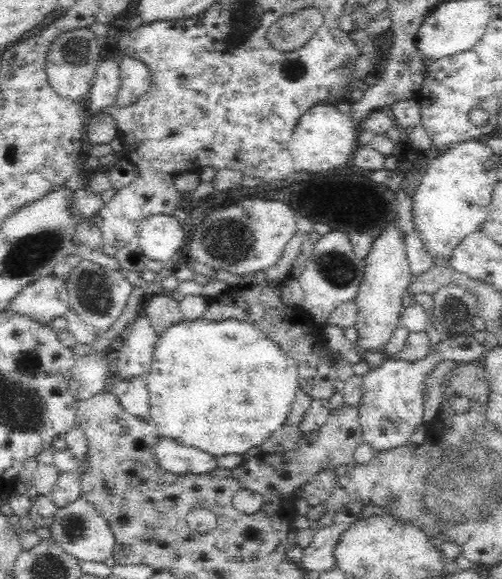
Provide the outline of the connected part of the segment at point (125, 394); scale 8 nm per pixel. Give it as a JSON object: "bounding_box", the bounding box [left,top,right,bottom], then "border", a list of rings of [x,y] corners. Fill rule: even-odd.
{"bounding_box":[110,377,150,419],"border":[[[134,377],[110,385],[122,407],[136,418],[147,419],[150,413],[150,394],[145,377]]]}

